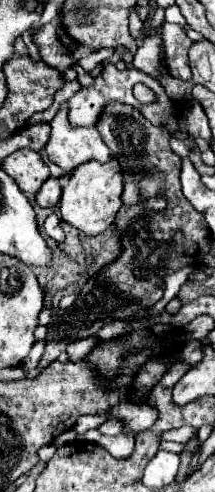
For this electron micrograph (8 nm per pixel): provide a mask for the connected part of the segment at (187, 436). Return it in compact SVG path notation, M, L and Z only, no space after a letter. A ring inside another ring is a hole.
M180 427L180 429L172 429L172 431L166 431L162 435L164 441L178 441L178 443L186 443L190 441L194 435L197 434L197 430L193 427Z

